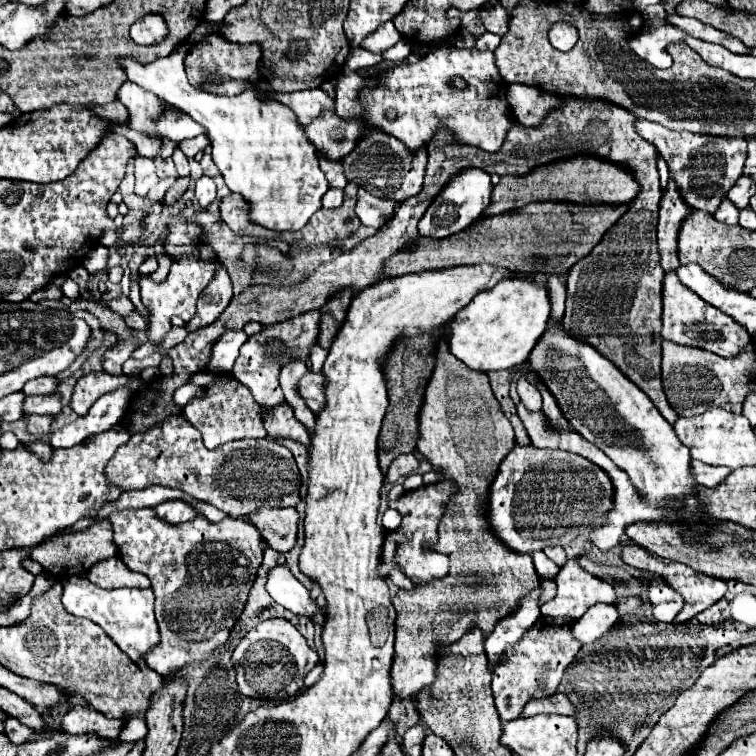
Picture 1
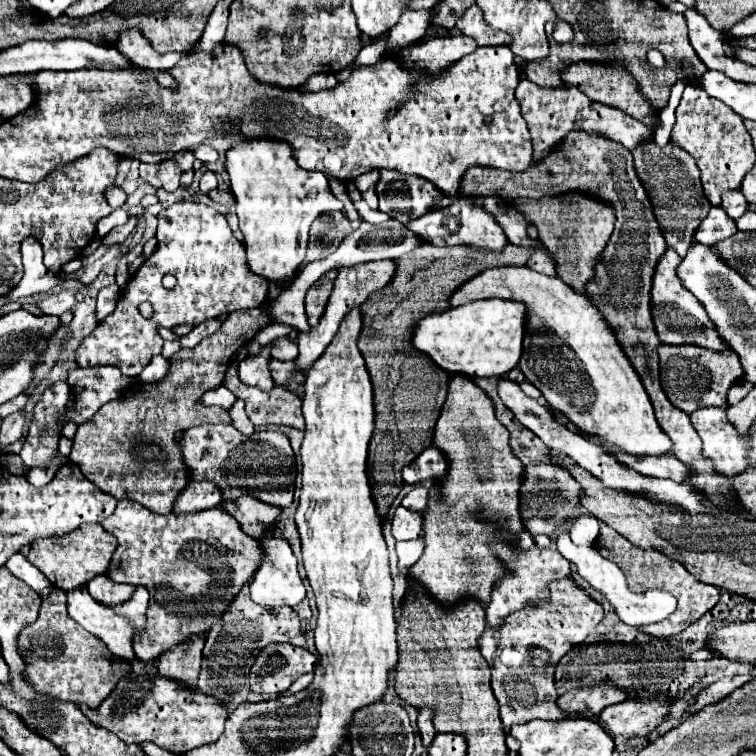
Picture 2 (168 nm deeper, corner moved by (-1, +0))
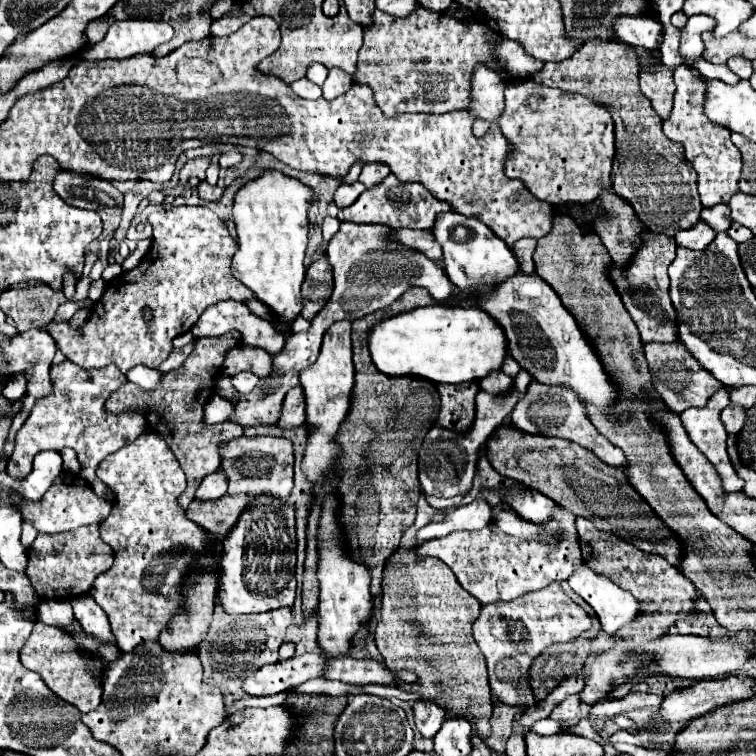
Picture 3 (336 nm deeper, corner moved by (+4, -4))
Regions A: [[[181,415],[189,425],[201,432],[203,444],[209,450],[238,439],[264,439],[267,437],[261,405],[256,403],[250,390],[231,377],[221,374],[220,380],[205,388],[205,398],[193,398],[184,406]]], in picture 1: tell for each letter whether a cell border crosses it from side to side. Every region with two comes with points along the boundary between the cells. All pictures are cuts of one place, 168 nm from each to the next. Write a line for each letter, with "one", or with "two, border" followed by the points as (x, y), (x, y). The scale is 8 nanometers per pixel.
A: one

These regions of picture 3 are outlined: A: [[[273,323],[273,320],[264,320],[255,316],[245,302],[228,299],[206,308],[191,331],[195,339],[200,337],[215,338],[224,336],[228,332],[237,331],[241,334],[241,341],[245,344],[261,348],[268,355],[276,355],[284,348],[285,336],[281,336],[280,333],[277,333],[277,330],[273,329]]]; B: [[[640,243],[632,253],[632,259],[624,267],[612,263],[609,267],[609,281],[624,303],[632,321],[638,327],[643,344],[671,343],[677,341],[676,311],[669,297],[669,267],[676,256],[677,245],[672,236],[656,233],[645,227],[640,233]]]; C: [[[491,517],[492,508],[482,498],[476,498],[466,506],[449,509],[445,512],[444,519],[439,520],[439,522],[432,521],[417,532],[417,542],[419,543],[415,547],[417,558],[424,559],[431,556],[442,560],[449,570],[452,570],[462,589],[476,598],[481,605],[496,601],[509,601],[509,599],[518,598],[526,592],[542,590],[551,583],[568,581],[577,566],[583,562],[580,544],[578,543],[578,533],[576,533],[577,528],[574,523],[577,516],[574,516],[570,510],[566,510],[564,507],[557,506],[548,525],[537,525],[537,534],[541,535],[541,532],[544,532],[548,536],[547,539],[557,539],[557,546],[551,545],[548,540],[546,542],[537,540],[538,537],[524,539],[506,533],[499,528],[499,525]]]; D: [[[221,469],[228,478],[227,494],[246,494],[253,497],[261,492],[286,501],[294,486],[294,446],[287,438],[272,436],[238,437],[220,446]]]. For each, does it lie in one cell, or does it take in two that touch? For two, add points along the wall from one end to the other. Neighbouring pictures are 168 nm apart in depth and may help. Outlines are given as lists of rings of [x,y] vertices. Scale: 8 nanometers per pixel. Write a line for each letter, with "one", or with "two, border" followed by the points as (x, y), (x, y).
A: one
B: one
C: two, border (491, 519), (481, 528), (454, 530), (443, 537), (428, 539), (419, 544)
D: one

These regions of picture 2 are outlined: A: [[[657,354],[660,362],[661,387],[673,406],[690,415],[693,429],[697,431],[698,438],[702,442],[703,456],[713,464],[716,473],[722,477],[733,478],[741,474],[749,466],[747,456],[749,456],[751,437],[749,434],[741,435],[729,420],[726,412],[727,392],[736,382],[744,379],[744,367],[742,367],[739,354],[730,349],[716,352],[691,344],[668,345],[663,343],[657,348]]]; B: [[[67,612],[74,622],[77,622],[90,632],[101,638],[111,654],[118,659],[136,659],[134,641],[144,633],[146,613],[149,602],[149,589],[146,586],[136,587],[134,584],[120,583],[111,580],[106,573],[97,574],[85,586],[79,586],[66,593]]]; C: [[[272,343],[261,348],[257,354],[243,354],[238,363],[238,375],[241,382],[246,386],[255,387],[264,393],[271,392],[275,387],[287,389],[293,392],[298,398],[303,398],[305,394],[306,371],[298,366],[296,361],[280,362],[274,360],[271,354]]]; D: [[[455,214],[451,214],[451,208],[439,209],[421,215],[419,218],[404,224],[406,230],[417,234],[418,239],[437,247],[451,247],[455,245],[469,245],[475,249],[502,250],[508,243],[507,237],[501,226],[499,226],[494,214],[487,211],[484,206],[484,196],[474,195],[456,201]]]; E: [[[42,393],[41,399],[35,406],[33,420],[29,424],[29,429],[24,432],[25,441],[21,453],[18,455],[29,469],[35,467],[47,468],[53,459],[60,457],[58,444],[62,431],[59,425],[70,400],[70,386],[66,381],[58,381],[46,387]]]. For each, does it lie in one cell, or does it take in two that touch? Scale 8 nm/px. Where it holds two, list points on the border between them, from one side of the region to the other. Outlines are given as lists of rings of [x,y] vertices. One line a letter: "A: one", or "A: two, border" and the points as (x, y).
A: two, border (726, 406), (700, 407), (690, 415)
B: two, border (86, 584), (86, 589), (93, 597), (109, 605), (125, 601), (136, 587)
C: two, border (273, 359), (269, 366), (272, 380), (276, 386)
D: one
E: one

